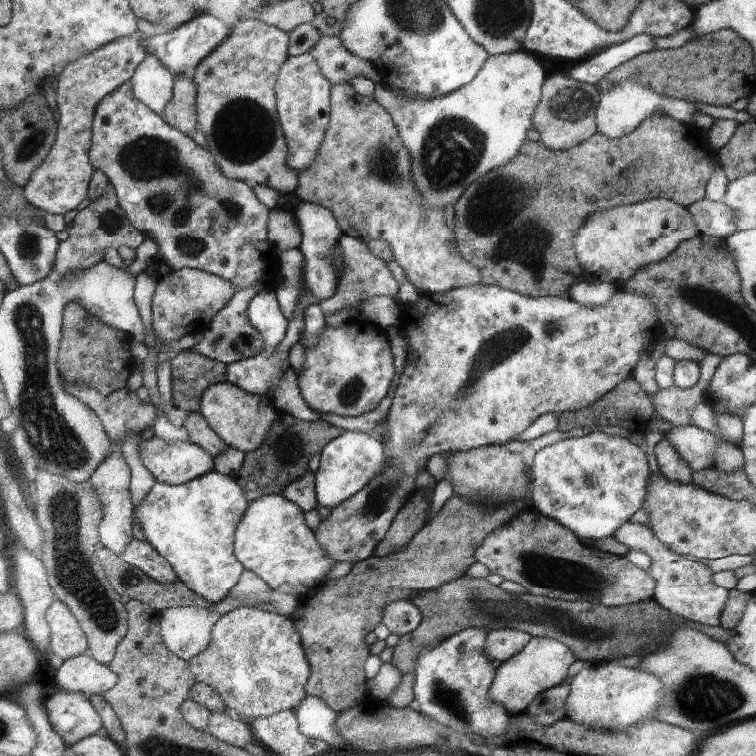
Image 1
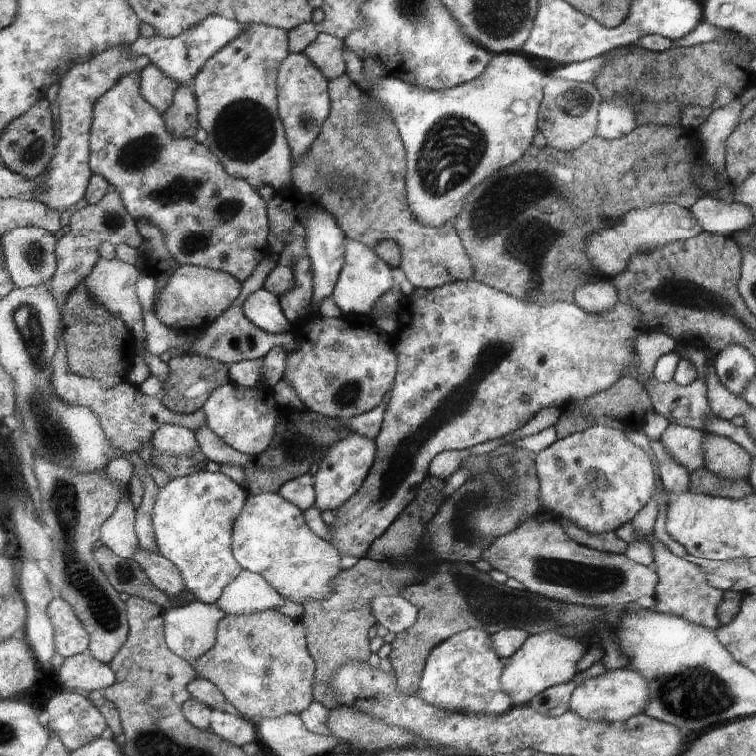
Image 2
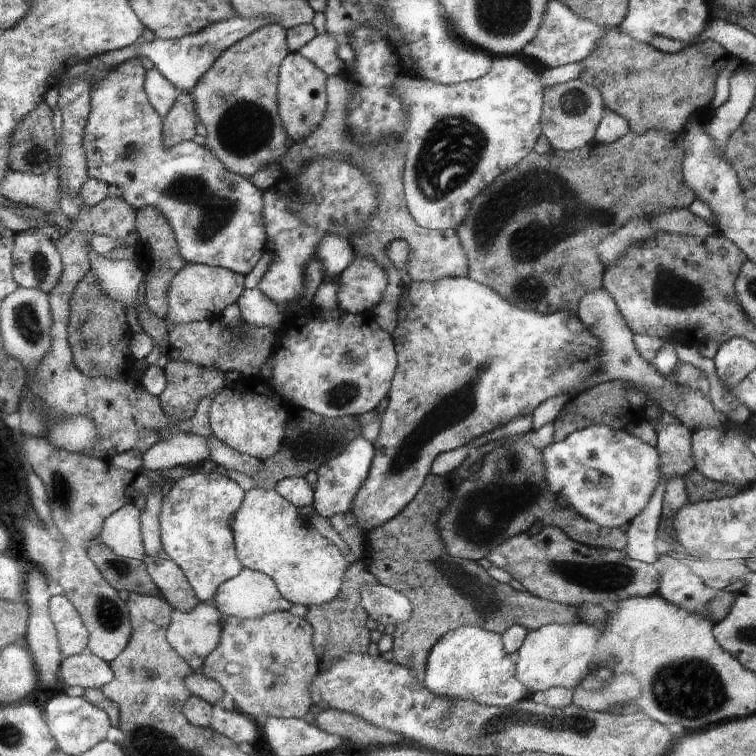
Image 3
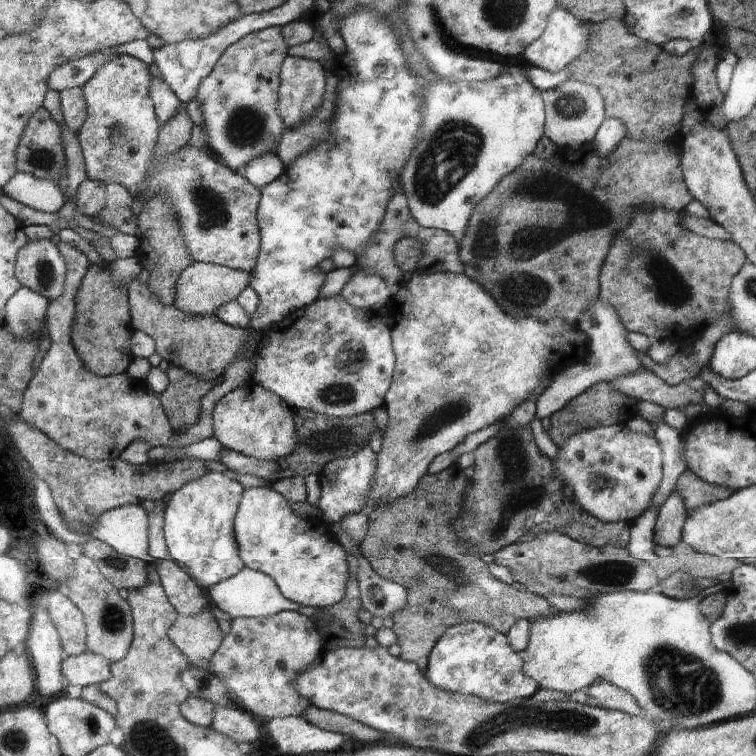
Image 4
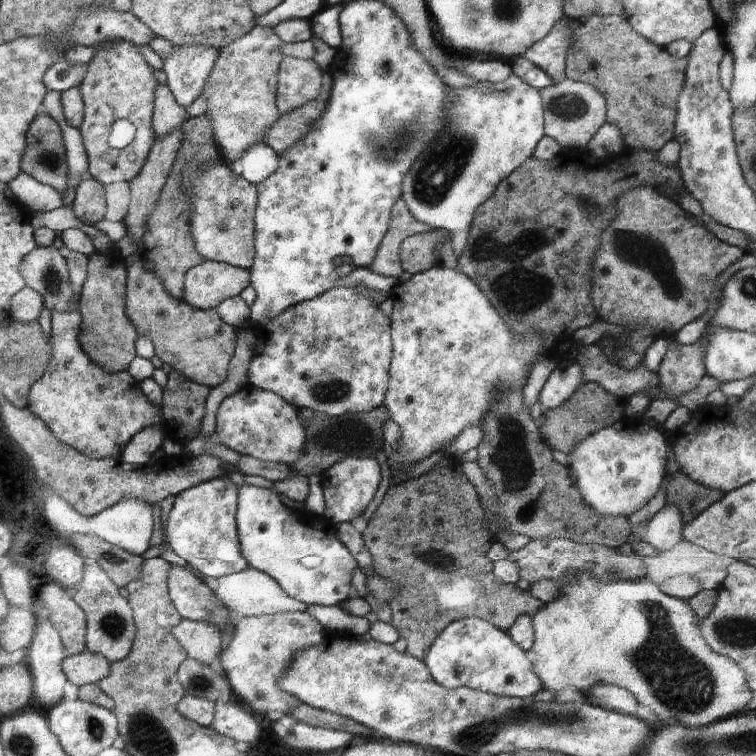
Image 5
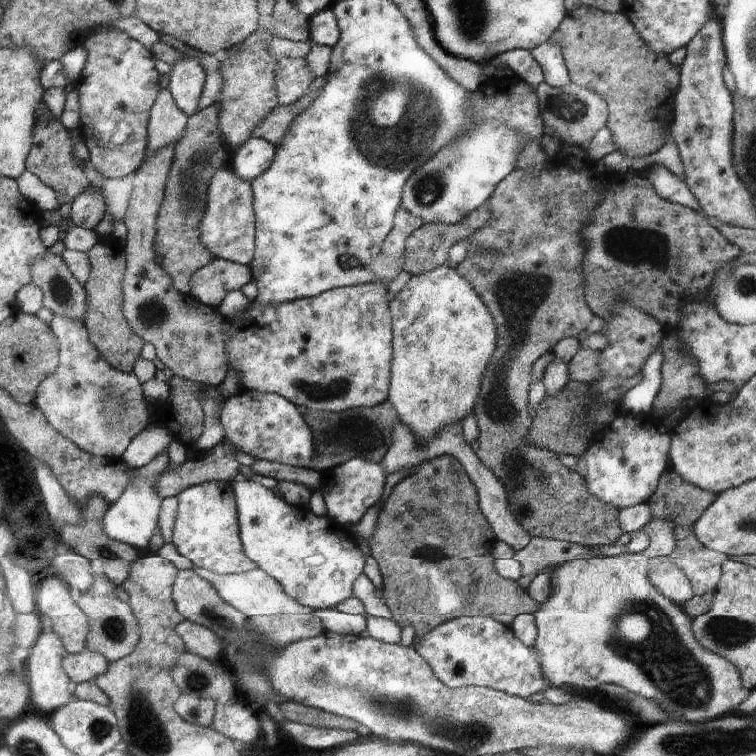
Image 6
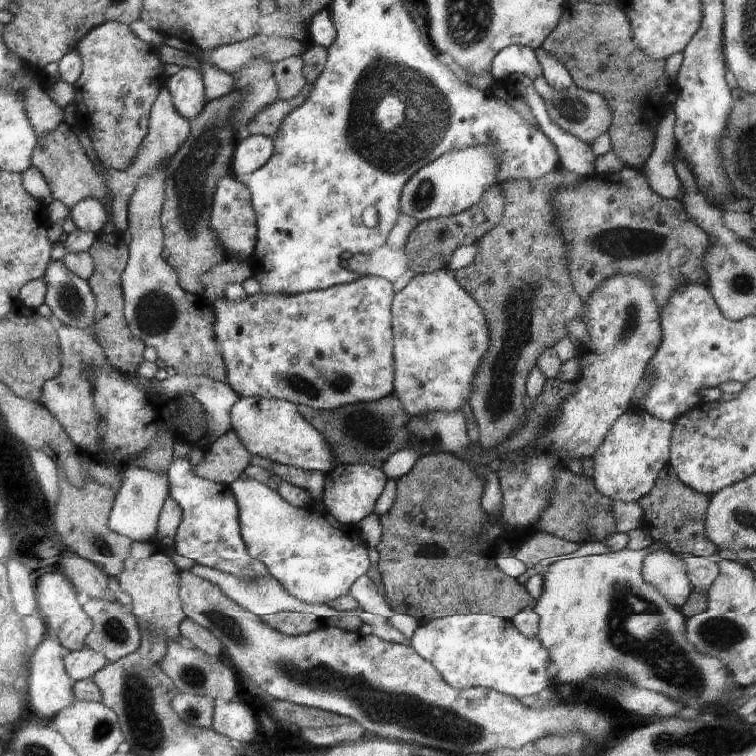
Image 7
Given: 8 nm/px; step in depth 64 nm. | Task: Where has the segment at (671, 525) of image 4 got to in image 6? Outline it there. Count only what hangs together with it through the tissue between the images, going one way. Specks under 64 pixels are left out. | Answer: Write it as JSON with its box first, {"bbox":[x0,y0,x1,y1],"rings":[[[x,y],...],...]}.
{"bbox":[533,518,750,723],"rings":[[[658,518],[647,522],[642,527],[642,532],[647,535],[645,540],[648,542],[647,549],[641,553],[629,553],[627,544],[632,540],[633,532],[622,534],[615,544],[595,545],[590,548],[591,556],[605,557],[588,557],[587,559],[572,559],[568,562],[560,563],[557,567],[551,570],[551,590],[545,602],[540,605],[540,608],[533,612],[535,623],[537,626],[537,637],[535,640],[536,652],[540,667],[542,667],[543,675],[548,677],[550,686],[567,688],[570,695],[579,695],[583,688],[598,688],[605,684],[615,684],[623,686],[630,692],[645,696],[646,698],[654,699],[658,704],[671,714],[672,719],[680,719],[689,723],[701,723],[706,720],[712,720],[721,717],[722,714],[734,710],[749,696],[750,691],[743,685],[740,673],[734,664],[727,661],[726,658],[718,656],[716,653],[710,652],[699,645],[693,633],[693,619],[690,618],[684,611],[684,607],[677,605],[668,597],[662,594],[662,591],[657,589],[649,579],[647,571],[649,570],[648,559],[656,556],[668,556],[674,552],[676,547],[675,538],[673,535],[674,529],[667,520]]]}

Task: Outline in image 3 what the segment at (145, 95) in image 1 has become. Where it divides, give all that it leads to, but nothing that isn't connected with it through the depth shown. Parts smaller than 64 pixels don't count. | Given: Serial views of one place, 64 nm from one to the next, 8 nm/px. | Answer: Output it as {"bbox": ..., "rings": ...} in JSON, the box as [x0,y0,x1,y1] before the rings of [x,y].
{"bbox":[146,68,180,118],"rings":[[[154,68],[147,69],[146,93],[154,110],[164,118],[174,106],[180,92],[163,74],[158,72],[158,69]]]}

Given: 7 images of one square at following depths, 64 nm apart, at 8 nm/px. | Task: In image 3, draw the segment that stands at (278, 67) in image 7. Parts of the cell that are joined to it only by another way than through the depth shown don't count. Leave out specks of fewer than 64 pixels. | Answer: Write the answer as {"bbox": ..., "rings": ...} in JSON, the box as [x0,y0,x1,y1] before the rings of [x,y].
{"bbox":[277,53,327,142],"rings":[[[288,53],[281,62],[277,84],[279,115],[290,142],[303,141],[323,119],[327,105],[327,74],[300,53]]]}

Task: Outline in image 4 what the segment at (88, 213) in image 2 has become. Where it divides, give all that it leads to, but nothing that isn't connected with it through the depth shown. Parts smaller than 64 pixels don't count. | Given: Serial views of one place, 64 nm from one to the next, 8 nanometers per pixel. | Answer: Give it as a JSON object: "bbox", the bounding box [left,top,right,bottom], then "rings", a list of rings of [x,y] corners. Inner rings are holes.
{"bbox":[20,183,251,460],"rings":[[[110,183],[106,186],[106,207],[96,221],[116,227],[123,234],[139,236],[139,223],[136,214],[131,211],[131,194],[120,183]],[[60,241],[59,251],[66,258],[67,278],[63,295],[50,302],[46,322],[52,343],[38,368],[20,415],[26,422],[48,432],[59,445],[88,460],[118,459],[122,451],[135,439],[144,439],[150,447],[174,447],[191,445],[213,436],[213,410],[216,403],[229,392],[244,386],[251,378],[251,352],[244,347],[225,370],[220,384],[214,385],[201,400],[201,414],[198,422],[184,433],[176,433],[169,425],[168,417],[159,397],[148,392],[146,380],[132,378],[127,373],[101,377],[87,369],[79,351],[71,339],[72,325],[78,310],[76,295],[84,275],[90,267],[89,258],[74,243]]]}

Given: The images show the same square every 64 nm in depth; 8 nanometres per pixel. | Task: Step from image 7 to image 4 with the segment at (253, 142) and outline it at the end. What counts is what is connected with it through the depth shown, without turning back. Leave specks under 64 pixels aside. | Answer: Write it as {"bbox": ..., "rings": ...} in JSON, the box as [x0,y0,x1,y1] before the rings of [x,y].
{"bbox":[240,151,285,189],"rings":[[[266,151],[263,155],[258,155],[251,163],[244,167],[240,173],[250,184],[257,186],[259,189],[266,184],[275,181],[285,169],[285,164],[280,157],[273,152]]]}

